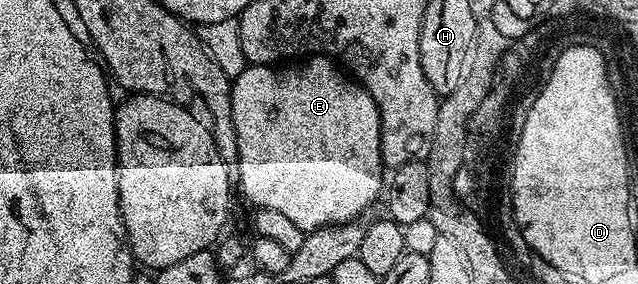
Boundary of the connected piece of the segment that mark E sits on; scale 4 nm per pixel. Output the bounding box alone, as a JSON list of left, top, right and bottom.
[231,55,385,231]

